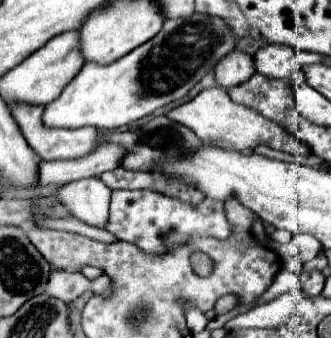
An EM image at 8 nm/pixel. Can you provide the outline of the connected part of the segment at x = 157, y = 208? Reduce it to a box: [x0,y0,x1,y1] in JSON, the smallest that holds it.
[107,189,233,253]

